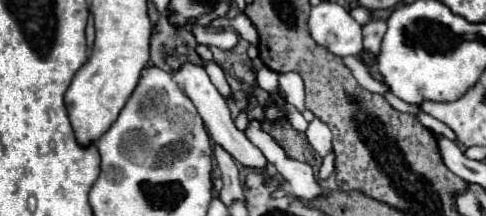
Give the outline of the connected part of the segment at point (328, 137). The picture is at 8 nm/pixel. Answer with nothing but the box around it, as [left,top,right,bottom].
[306,118,332,156]

